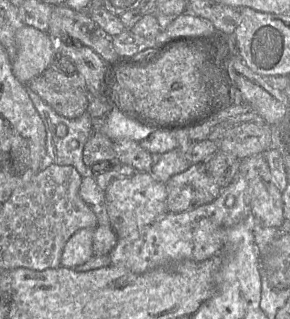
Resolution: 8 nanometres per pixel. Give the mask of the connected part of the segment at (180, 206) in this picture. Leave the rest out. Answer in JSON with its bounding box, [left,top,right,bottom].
[166,163,222,213]

